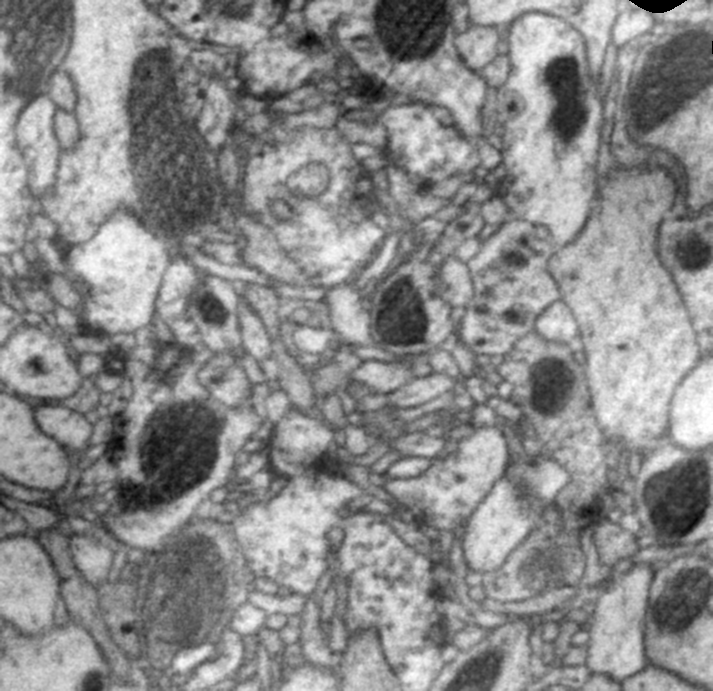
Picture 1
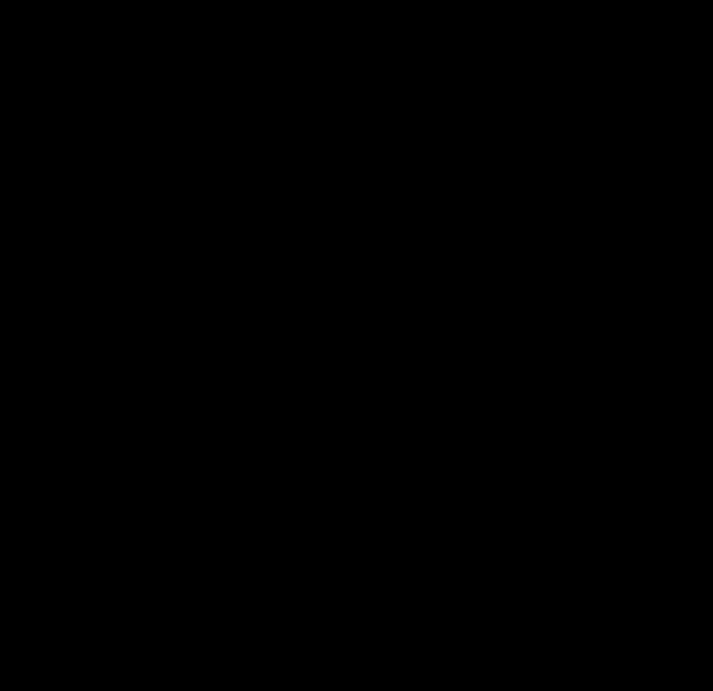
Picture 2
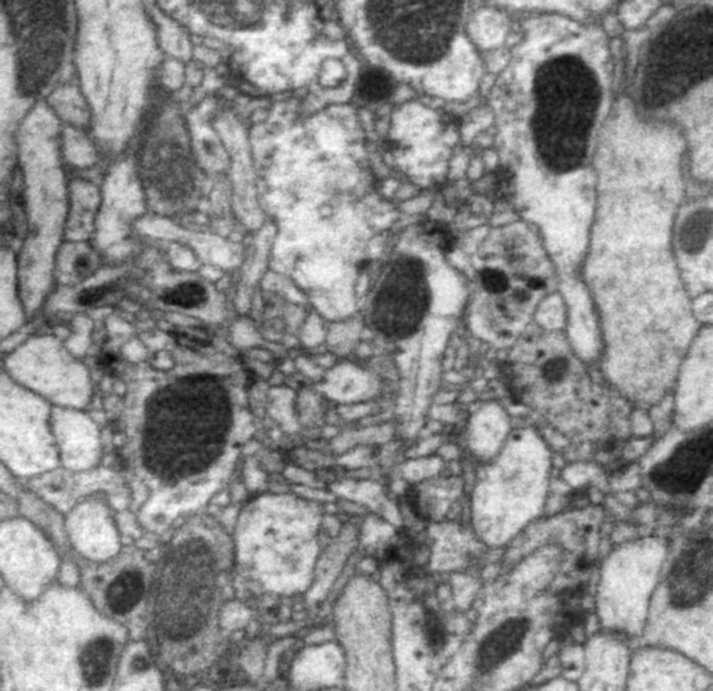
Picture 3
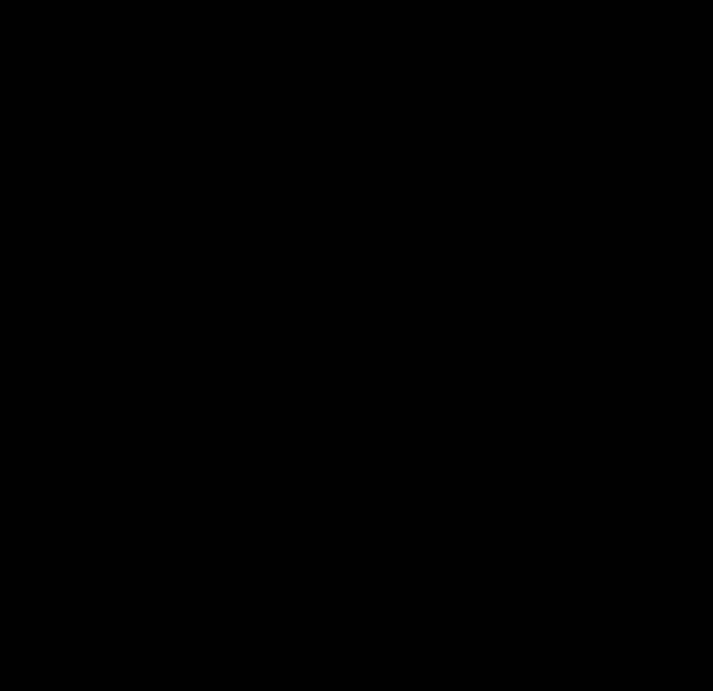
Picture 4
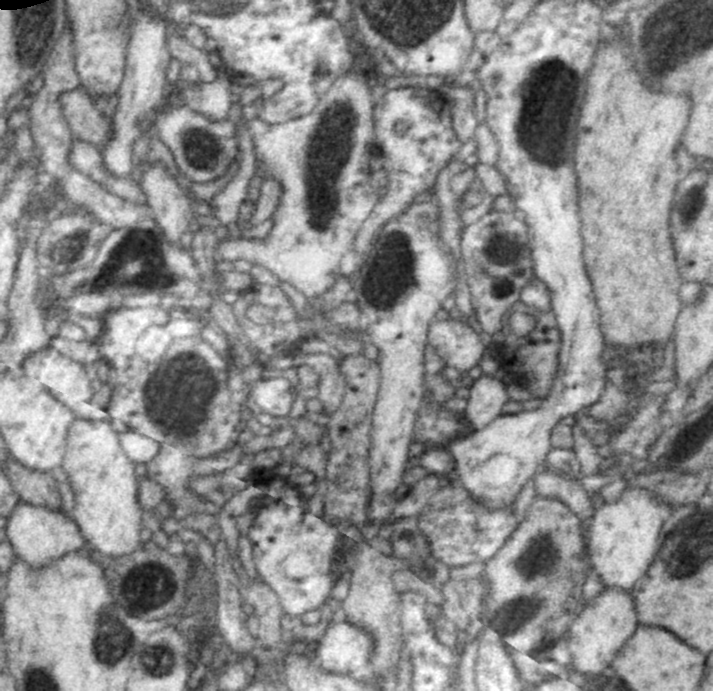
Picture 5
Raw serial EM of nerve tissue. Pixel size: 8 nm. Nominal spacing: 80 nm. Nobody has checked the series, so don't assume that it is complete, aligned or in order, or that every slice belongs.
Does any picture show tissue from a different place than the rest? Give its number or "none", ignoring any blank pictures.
none

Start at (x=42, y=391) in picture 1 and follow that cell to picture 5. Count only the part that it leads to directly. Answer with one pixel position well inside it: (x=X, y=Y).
(x=69, y=384)

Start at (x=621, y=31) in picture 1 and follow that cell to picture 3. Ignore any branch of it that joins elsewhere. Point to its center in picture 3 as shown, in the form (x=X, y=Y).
(x=632, y=12)

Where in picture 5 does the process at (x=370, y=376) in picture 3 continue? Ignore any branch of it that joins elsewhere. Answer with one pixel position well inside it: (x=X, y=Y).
(x=331, y=390)

